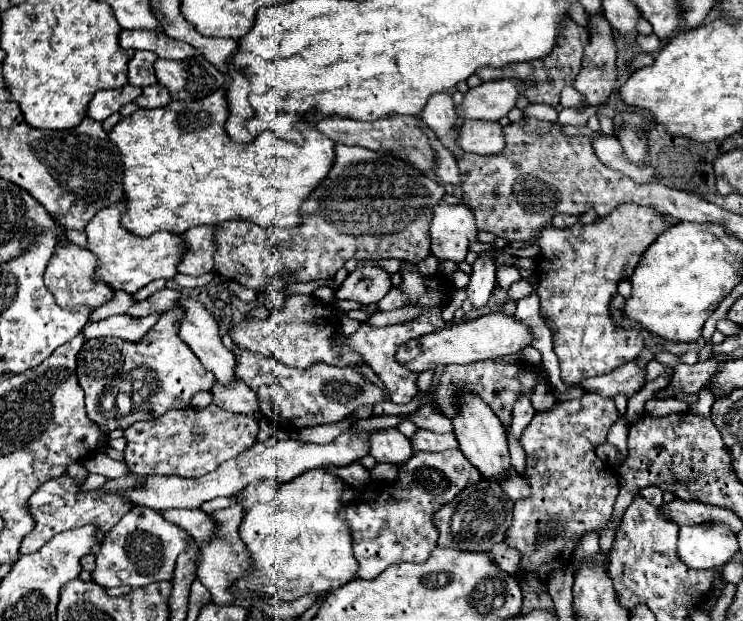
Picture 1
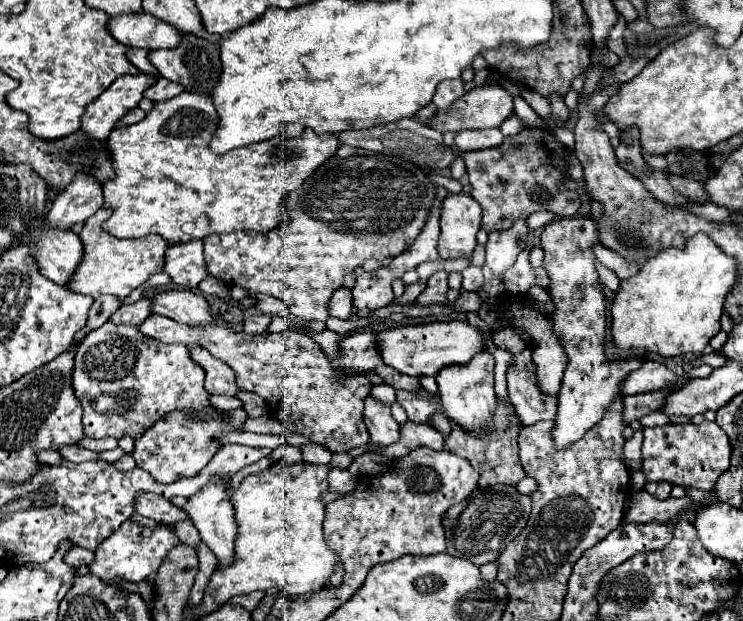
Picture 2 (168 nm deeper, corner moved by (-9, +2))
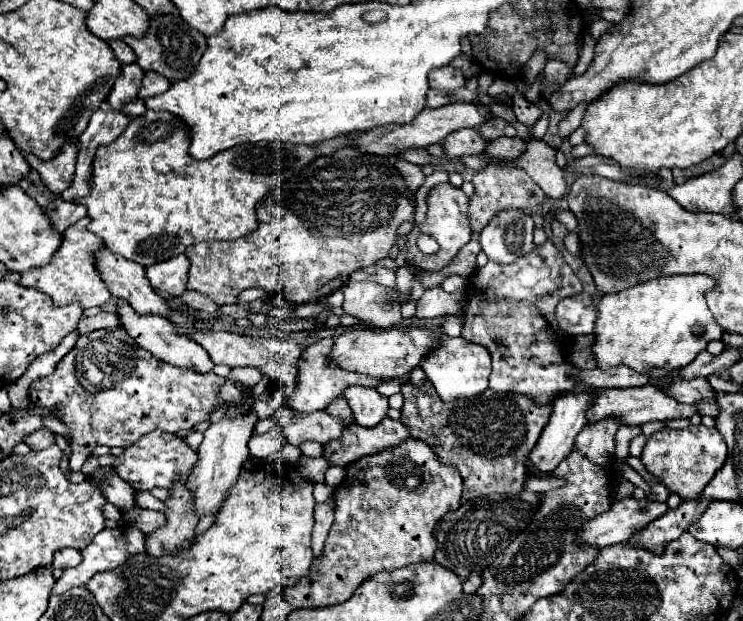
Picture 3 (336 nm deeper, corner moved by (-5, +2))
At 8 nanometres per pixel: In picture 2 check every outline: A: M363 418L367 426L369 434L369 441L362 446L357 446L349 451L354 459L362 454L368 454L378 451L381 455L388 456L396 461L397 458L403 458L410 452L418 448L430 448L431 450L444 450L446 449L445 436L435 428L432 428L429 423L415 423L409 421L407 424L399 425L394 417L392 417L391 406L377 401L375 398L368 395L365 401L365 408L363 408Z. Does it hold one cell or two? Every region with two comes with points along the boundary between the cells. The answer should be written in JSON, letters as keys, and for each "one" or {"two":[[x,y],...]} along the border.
{"A":{"two":[[400,425],[399,438],[378,451]]}}

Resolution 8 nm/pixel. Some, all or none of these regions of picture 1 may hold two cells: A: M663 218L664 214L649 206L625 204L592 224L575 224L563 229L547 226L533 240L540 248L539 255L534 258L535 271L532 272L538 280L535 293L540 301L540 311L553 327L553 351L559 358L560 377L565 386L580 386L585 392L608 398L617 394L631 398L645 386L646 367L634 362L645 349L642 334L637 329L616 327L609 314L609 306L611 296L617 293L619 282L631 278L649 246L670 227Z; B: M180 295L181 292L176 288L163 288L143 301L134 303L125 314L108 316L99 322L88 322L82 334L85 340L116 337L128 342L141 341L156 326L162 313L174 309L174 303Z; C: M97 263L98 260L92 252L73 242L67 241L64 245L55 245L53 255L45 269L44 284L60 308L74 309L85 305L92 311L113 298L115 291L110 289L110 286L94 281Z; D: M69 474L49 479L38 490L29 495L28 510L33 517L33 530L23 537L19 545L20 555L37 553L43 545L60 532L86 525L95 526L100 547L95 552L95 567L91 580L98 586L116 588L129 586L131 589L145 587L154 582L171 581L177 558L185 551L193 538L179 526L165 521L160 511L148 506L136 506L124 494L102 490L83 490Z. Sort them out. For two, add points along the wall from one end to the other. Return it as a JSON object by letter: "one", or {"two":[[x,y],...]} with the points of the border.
{"A":{"two":[[633,361],[626,361],[606,373],[587,377],[580,385]]},"B":{"two":[[162,312],[154,311],[142,317],[124,314]]},"C":"one","D":{"two":[[136,507],[133,507],[104,536],[102,541]]}}

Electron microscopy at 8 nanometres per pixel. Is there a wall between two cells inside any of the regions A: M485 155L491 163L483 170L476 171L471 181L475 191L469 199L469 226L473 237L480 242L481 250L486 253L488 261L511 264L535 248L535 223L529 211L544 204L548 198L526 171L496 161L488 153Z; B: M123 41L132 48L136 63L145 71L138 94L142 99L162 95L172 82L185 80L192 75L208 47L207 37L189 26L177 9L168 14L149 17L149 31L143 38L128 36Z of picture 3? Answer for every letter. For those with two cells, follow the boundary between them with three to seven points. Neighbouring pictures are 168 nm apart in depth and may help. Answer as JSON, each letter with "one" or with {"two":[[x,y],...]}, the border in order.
{"A":{"two":[[528,211],[518,208],[503,208],[489,220],[476,237]]},"B":{"two":[[145,71],[156,71],[164,75],[171,82]]}}

